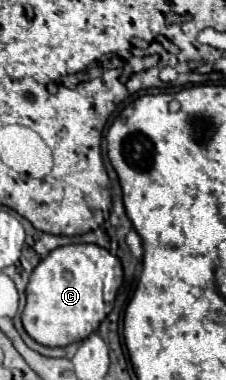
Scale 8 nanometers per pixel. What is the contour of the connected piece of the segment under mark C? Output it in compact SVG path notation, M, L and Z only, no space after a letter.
M68 244L52 250L32 272L26 286L22 324L30 338L48 348L84 340L110 314L124 282L118 257L96 244Z

